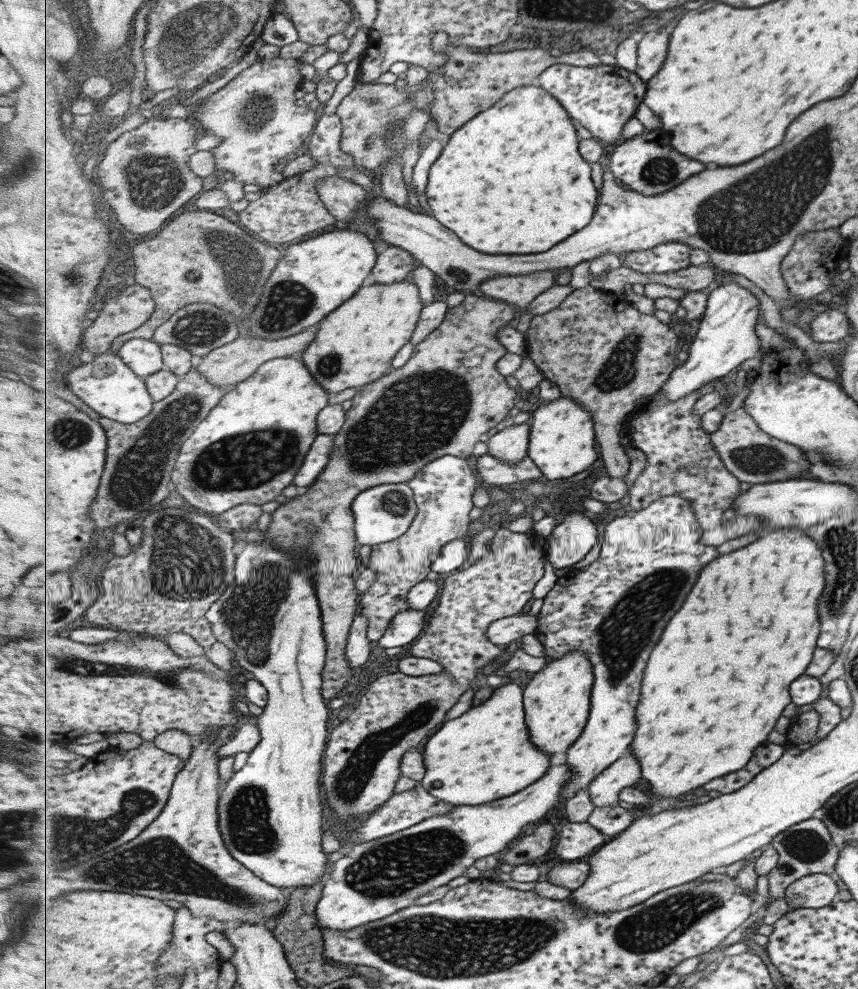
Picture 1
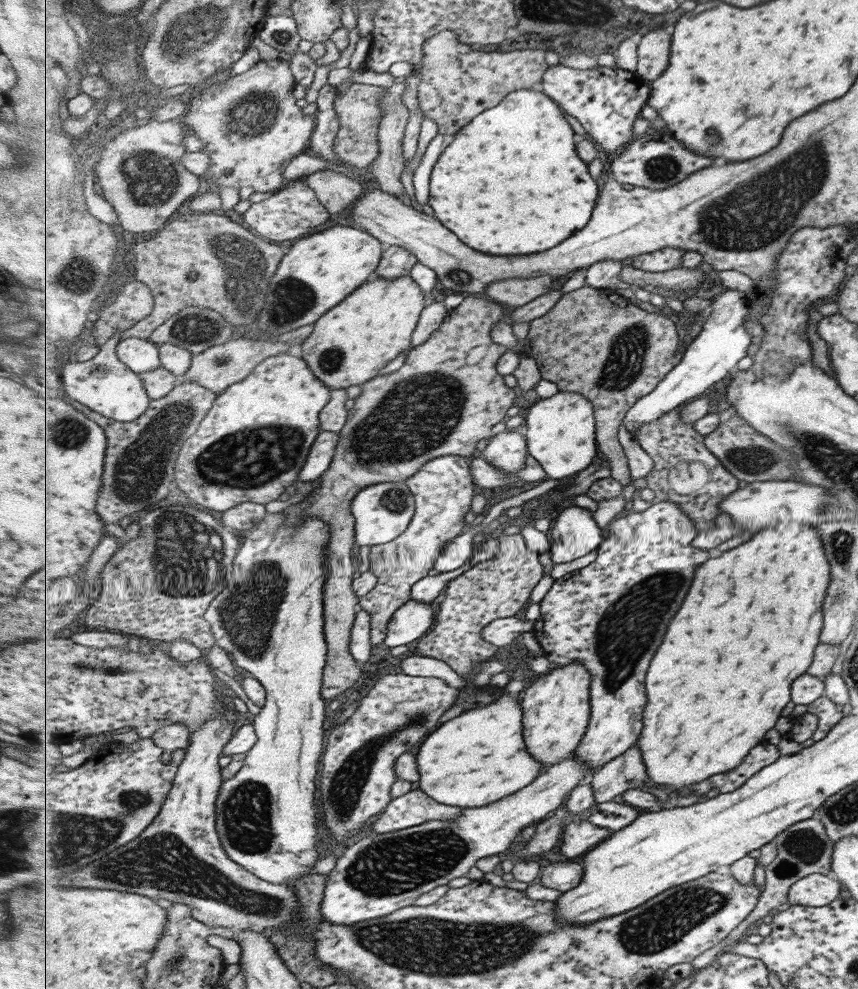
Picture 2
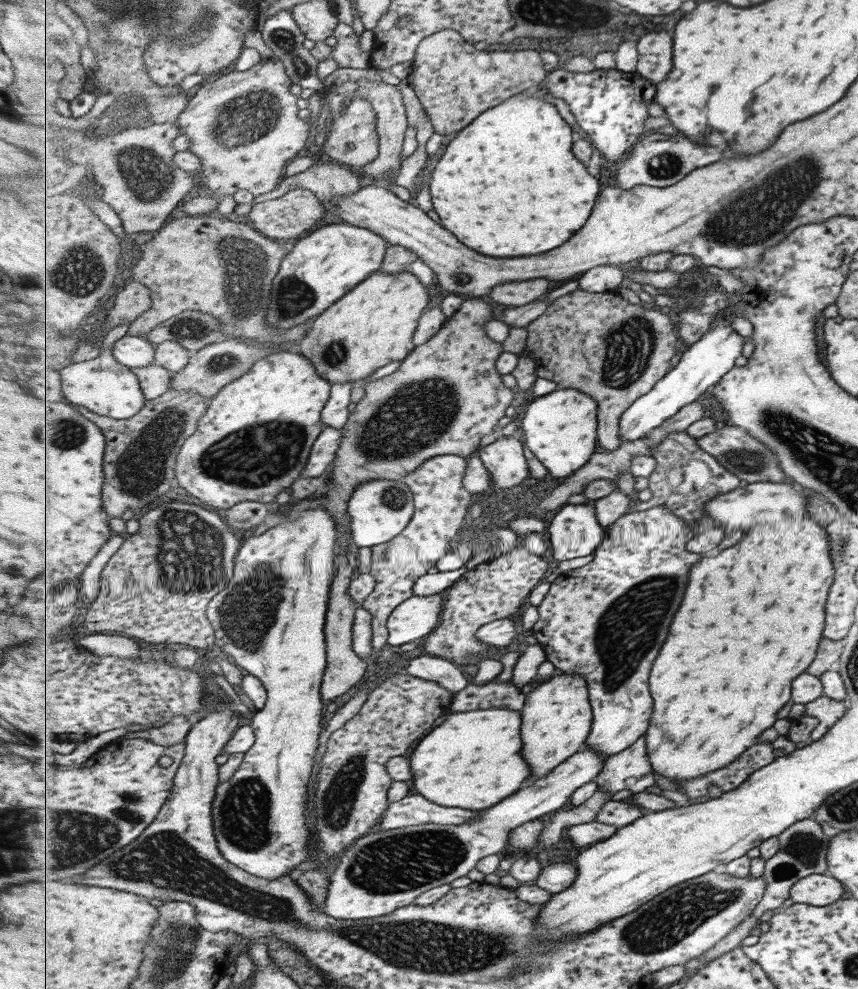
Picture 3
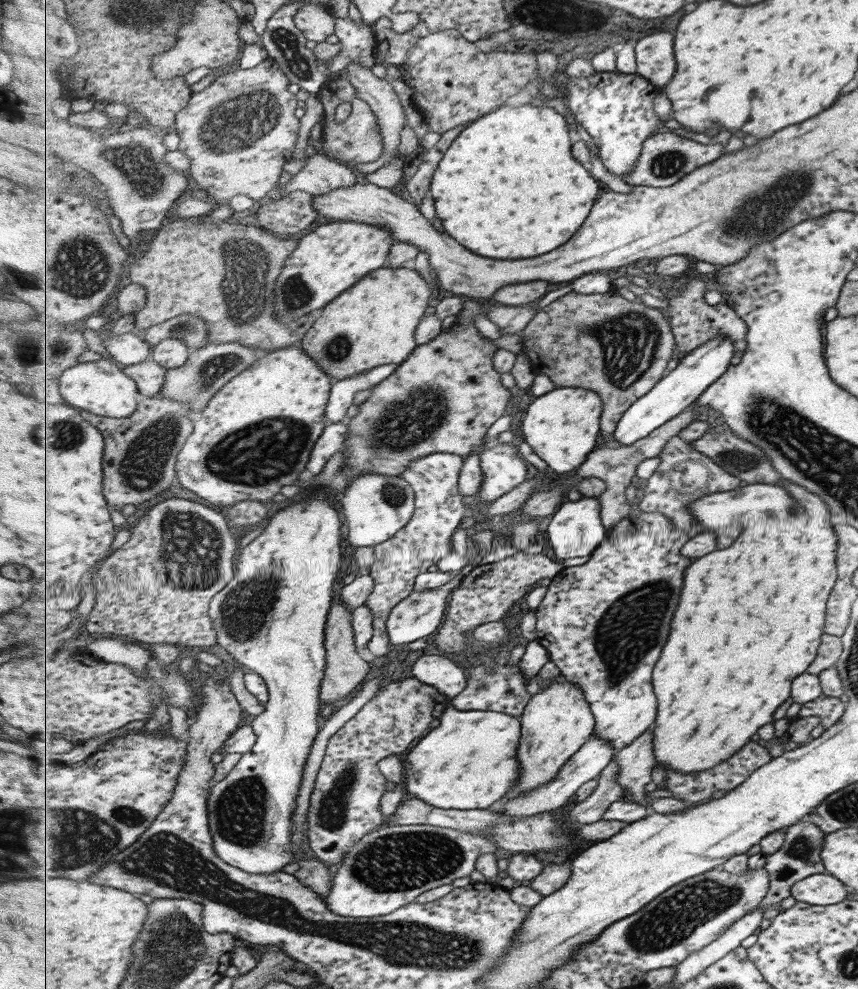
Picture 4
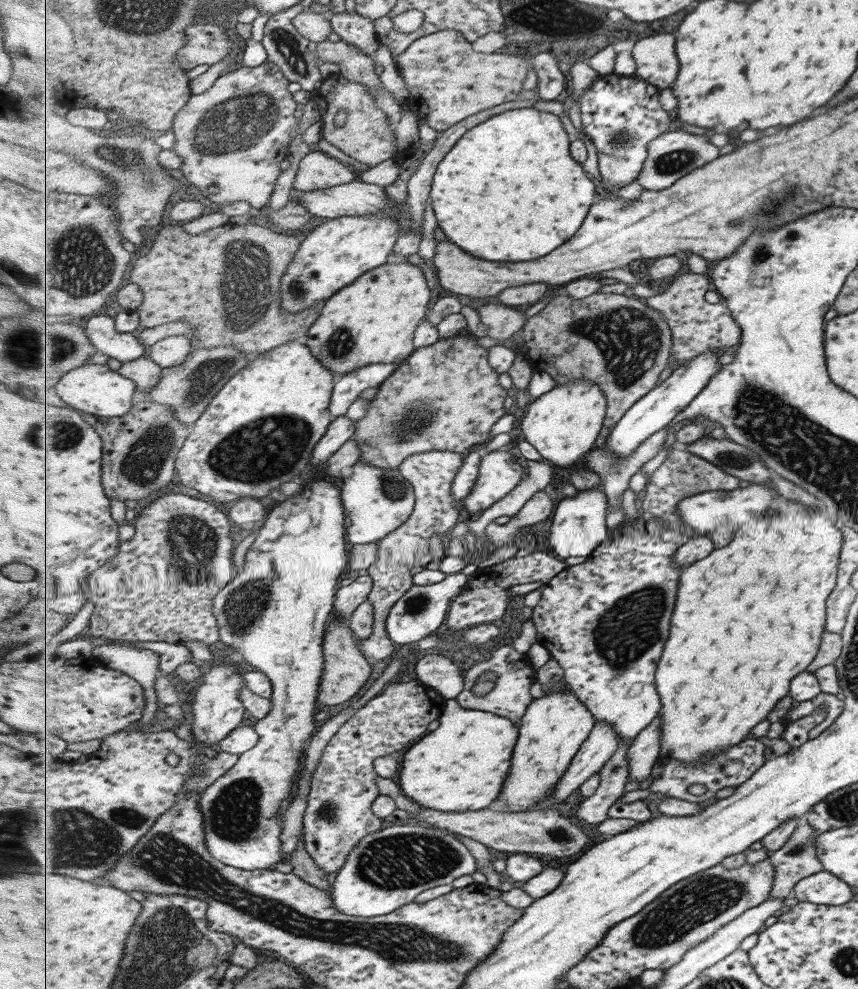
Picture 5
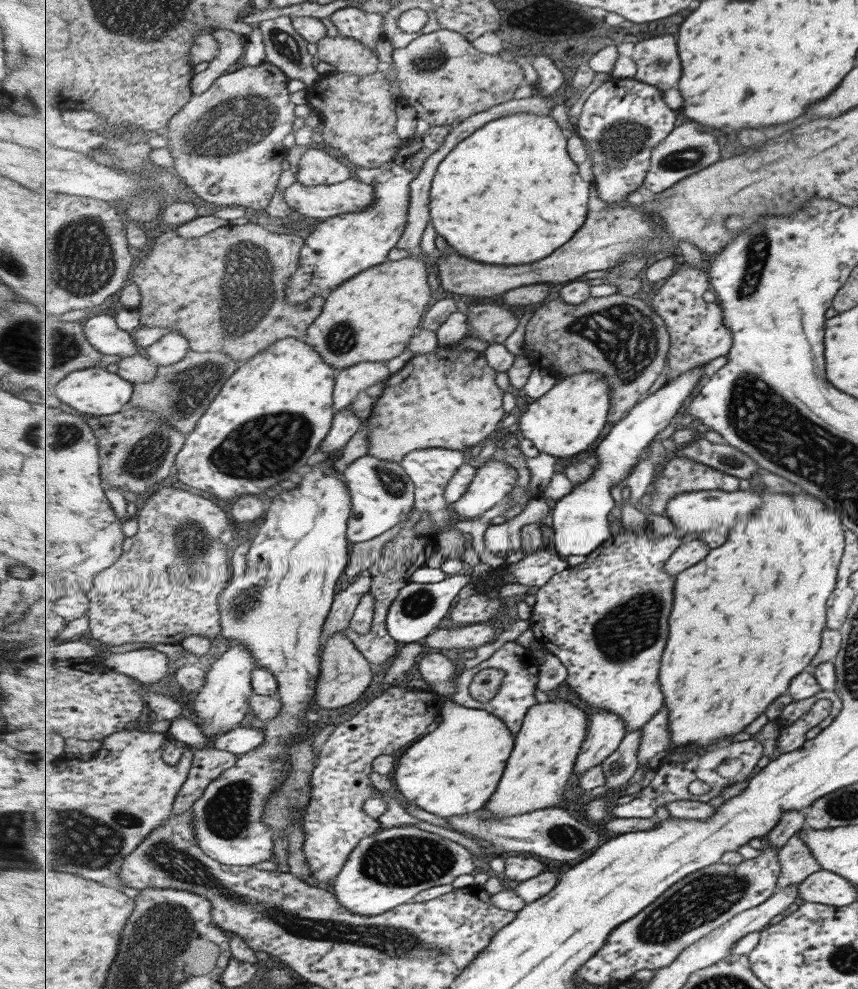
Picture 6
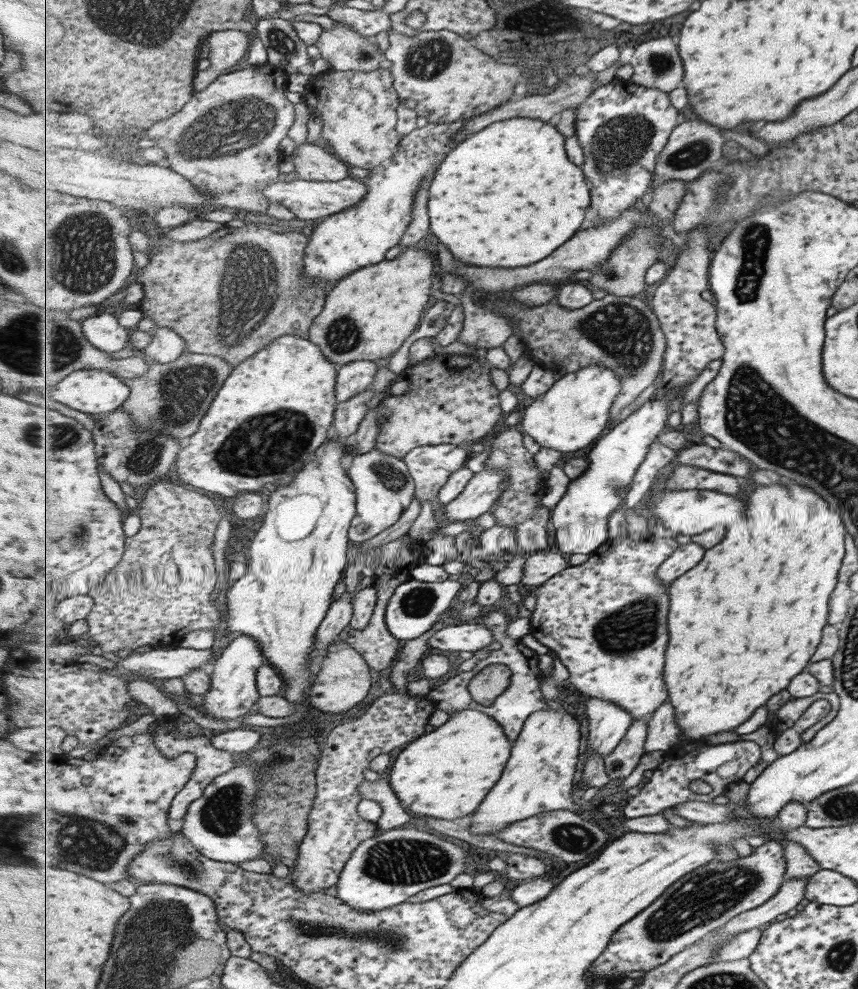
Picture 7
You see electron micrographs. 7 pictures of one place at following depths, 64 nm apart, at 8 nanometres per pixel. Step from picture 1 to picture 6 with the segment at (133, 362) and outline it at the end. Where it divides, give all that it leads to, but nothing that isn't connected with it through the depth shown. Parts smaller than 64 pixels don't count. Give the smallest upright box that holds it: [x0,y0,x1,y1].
[82,314,144,358]

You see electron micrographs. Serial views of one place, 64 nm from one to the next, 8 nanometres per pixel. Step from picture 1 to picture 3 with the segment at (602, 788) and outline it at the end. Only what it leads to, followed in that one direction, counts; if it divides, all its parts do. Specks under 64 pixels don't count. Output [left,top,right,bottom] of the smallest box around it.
[596,734,655,796]

